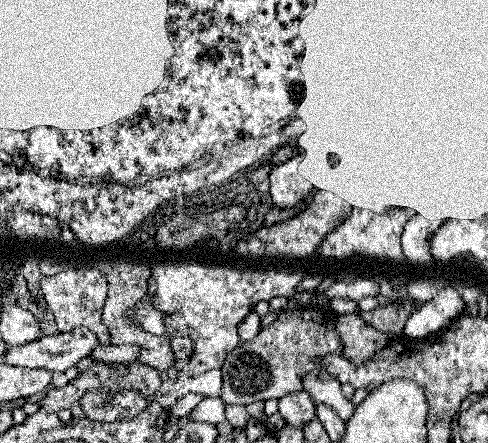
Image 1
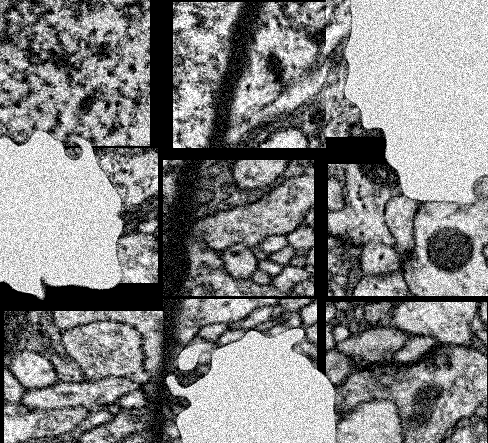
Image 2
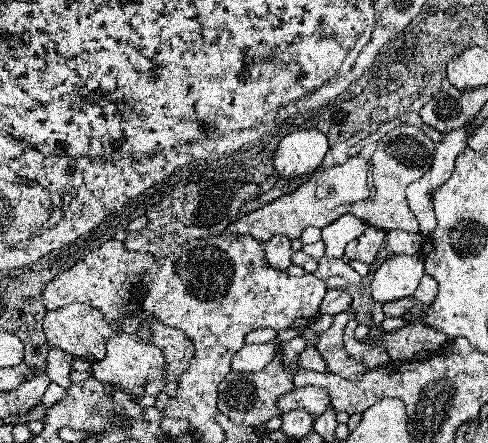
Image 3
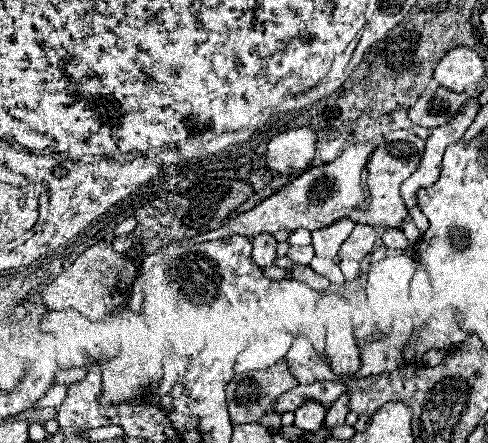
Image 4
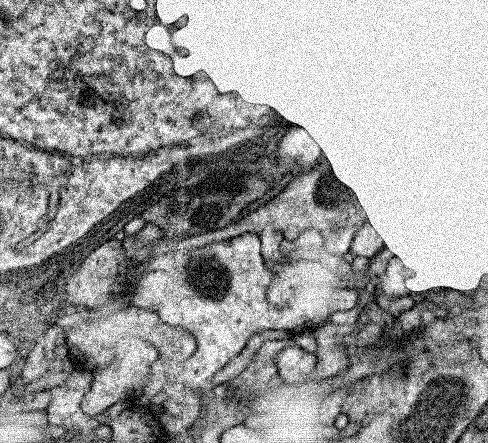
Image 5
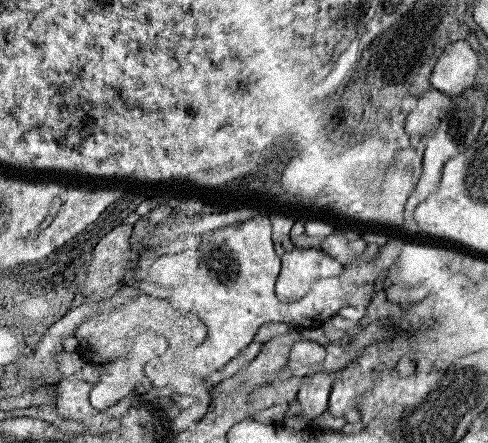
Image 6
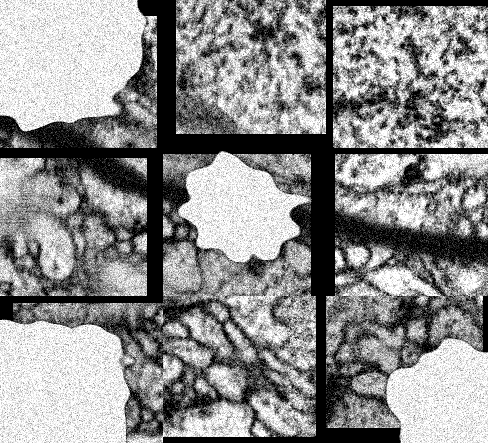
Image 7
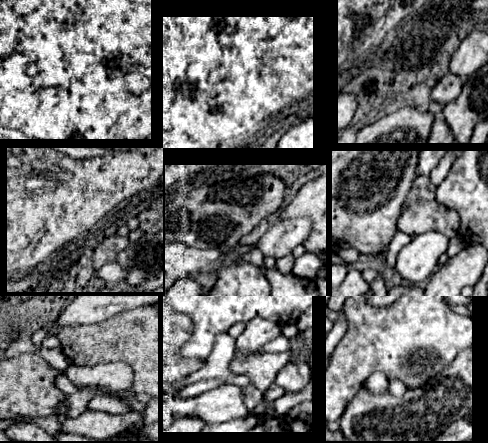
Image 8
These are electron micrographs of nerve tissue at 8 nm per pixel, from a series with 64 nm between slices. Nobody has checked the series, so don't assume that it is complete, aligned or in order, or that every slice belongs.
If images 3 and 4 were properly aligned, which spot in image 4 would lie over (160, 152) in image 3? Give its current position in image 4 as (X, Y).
(150, 154)

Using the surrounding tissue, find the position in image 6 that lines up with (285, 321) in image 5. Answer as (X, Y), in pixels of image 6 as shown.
(294, 314)

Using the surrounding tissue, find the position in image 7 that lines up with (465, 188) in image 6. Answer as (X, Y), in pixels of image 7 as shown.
(4, 138)

